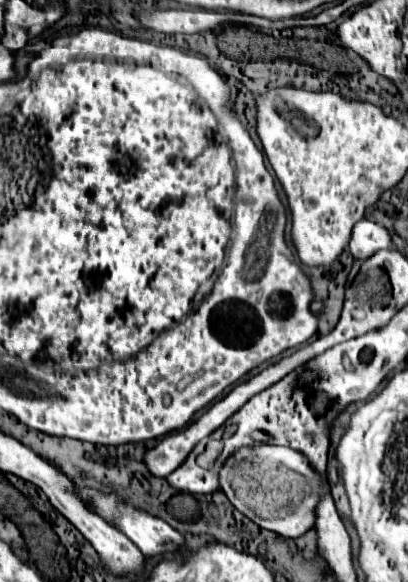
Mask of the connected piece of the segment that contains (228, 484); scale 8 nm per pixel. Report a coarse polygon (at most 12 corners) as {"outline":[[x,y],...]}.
{"outline":[[243,446],[219,484],[247,518],[299,538],[321,486],[307,458]]}

